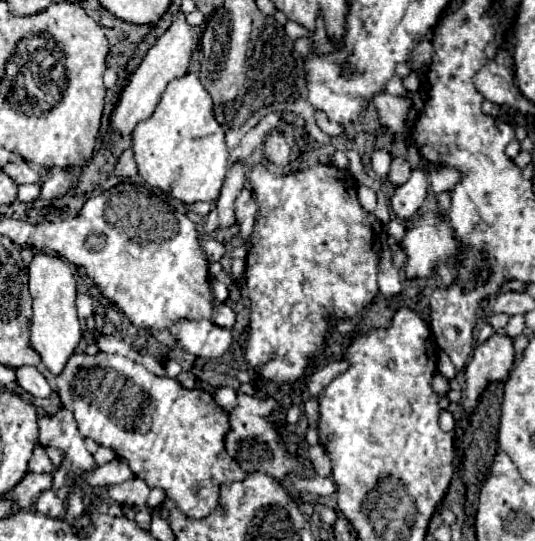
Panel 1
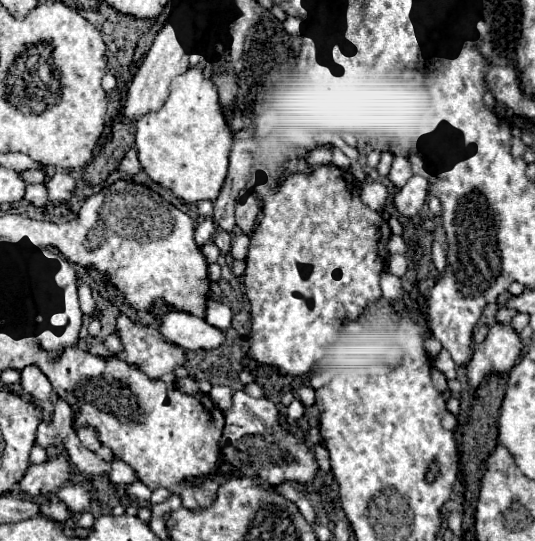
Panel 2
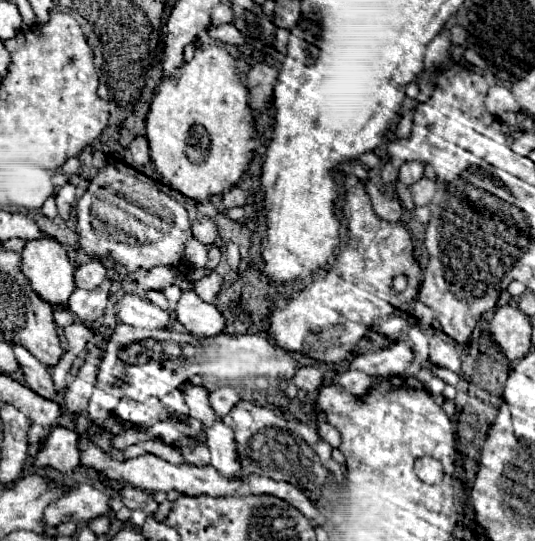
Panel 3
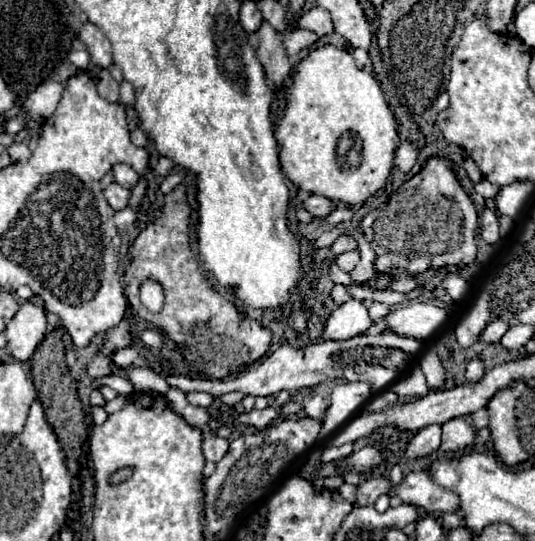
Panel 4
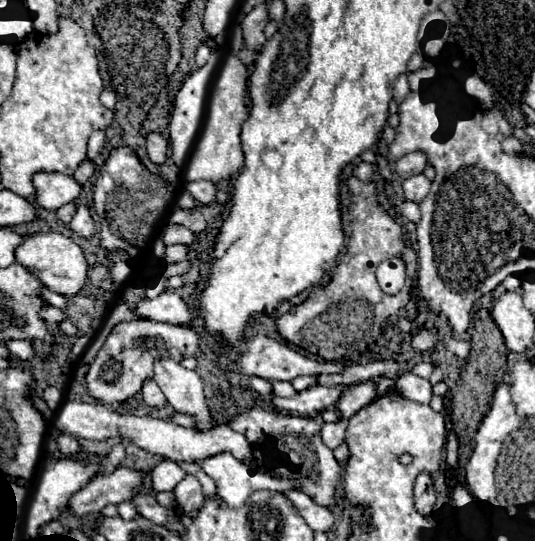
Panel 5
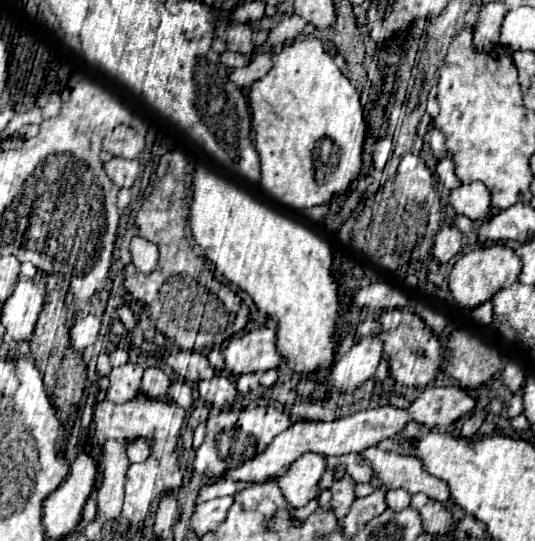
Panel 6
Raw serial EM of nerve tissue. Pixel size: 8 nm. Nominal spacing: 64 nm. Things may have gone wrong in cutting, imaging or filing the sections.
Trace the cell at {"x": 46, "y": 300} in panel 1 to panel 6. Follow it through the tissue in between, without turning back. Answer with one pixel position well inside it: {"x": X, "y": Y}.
{"x": 475, "y": 277}

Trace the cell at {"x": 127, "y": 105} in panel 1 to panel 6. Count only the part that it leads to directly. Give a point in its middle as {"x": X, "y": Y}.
{"x": 309, "y": 1}

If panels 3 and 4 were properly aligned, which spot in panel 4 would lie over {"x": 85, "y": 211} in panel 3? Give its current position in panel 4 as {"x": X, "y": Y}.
{"x": 469, "y": 227}

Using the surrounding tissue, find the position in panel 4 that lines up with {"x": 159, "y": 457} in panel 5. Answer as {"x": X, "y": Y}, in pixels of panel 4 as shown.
{"x": 348, "y": 450}

